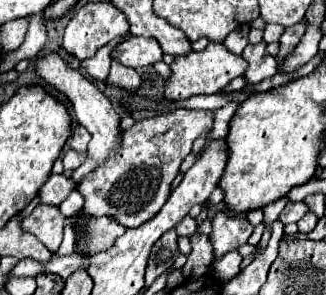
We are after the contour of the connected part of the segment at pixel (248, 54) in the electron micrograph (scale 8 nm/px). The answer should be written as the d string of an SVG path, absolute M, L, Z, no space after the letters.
M265 42L261 44L247 44L243 50L243 58L247 60L247 68L243 72L243 78L247 86L255 86L265 78L271 78L277 74L277 64L275 58L267 54Z

